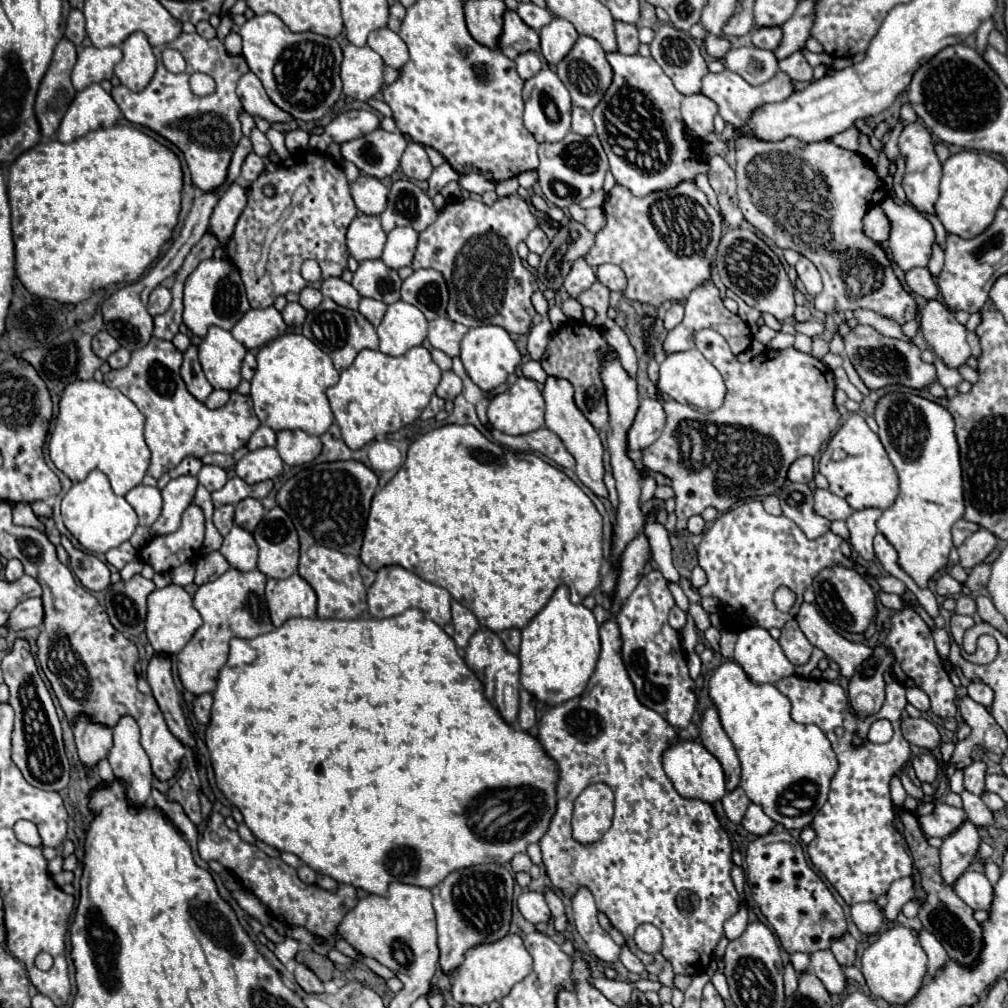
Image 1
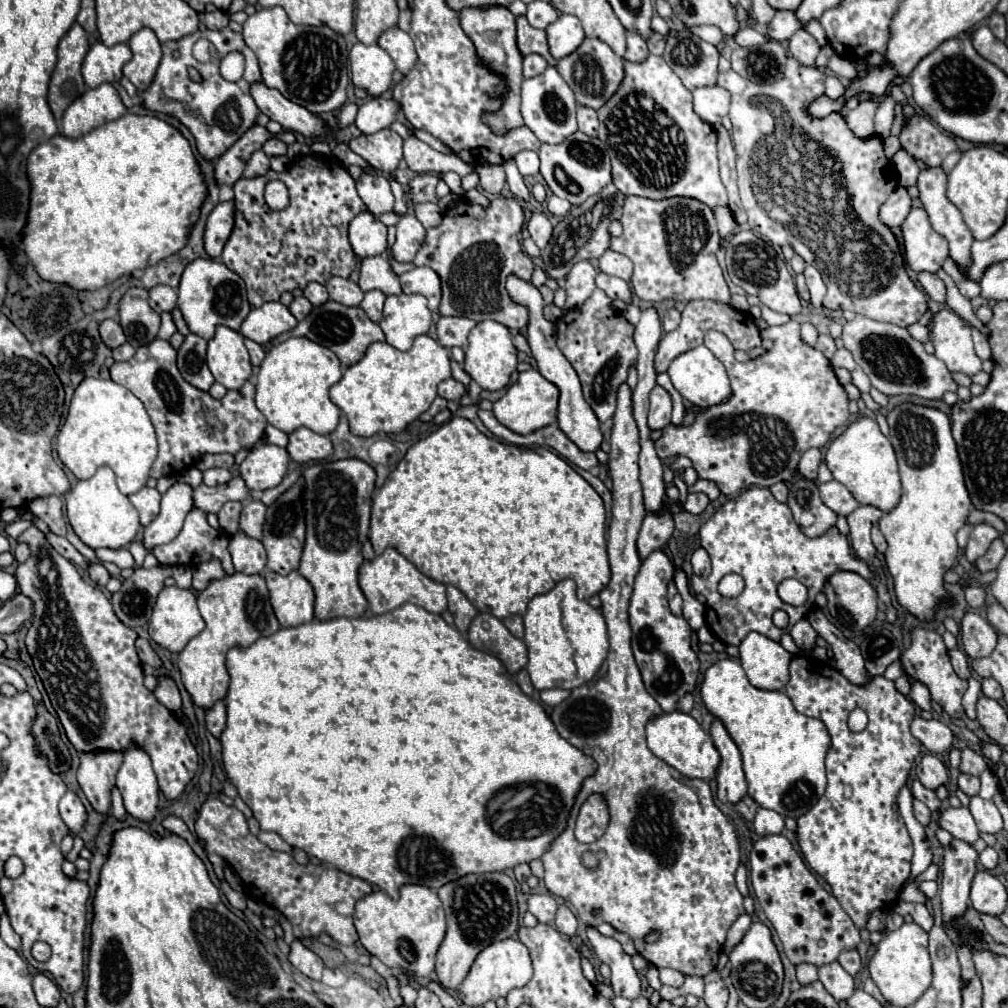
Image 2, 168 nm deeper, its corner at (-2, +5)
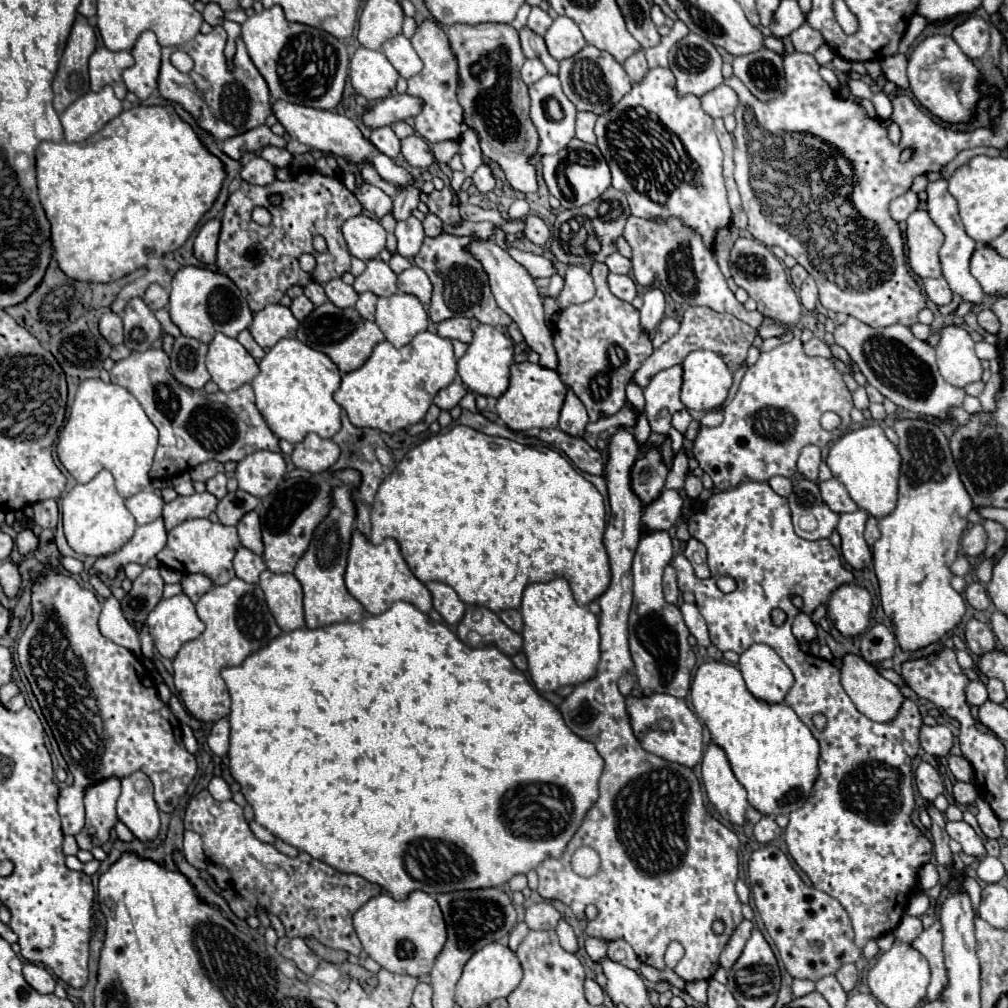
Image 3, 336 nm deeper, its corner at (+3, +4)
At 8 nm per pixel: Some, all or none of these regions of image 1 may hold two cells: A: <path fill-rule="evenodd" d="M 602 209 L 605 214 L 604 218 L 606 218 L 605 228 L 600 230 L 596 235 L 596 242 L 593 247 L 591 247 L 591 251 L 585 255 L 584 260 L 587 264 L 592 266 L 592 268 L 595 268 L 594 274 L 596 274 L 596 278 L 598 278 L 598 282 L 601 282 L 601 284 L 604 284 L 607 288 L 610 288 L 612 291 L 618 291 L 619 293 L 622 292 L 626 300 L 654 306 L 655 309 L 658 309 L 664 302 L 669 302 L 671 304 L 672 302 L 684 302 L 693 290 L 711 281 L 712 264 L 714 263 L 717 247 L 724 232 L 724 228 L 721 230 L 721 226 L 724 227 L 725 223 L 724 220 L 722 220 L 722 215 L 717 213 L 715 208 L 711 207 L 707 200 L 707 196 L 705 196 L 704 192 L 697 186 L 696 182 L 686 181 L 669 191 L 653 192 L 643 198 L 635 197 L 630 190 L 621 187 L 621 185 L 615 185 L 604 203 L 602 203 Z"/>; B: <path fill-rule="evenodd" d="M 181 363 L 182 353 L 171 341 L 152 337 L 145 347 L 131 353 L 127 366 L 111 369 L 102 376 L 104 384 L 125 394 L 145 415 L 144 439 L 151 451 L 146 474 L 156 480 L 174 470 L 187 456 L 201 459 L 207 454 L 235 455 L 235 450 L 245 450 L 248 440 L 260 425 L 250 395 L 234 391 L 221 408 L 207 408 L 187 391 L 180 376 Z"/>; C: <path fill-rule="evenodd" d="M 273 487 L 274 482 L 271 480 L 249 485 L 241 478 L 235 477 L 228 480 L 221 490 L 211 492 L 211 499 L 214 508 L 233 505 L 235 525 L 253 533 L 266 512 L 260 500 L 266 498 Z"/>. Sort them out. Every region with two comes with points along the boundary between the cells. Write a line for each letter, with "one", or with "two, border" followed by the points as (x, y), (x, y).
A: two, border (595, 268), (600, 262), (614, 263), (626, 277), (627, 283), (623, 292)
B: one
C: two, border (259, 501), (255, 497), (245, 497), (234, 507)

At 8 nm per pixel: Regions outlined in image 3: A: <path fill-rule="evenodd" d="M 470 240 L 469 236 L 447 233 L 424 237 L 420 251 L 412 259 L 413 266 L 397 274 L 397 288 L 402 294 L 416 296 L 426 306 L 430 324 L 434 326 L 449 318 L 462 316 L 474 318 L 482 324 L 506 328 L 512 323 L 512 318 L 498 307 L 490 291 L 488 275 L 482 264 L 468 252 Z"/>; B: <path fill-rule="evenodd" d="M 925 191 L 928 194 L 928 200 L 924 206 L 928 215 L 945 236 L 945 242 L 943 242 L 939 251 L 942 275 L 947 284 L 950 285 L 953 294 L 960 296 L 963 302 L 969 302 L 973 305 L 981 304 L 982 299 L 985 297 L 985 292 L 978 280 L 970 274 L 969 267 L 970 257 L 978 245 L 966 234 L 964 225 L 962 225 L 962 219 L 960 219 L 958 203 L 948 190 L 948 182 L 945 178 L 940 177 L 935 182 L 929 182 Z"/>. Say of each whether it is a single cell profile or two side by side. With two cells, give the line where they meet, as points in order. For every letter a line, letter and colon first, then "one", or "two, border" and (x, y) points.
A: two, border (413, 265), (417, 265), (425, 273), (432, 287), (430, 300), (426, 306)
B: one

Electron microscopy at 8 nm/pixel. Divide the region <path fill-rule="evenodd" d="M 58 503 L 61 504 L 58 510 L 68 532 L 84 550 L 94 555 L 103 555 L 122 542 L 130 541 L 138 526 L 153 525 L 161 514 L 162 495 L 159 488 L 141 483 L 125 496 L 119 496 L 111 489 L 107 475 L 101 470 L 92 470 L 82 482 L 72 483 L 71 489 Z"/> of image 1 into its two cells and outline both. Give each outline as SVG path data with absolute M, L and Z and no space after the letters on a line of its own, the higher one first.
M92 470L82 482L72 483L71 489L58 500L60 515L66 529L86 551L94 555L105 554L122 542L130 541L138 525L138 517L124 496L111 489L109 477L101 470Z
M143 485L136 486L124 496L135 510L140 527L151 527L161 514L162 495L159 488Z

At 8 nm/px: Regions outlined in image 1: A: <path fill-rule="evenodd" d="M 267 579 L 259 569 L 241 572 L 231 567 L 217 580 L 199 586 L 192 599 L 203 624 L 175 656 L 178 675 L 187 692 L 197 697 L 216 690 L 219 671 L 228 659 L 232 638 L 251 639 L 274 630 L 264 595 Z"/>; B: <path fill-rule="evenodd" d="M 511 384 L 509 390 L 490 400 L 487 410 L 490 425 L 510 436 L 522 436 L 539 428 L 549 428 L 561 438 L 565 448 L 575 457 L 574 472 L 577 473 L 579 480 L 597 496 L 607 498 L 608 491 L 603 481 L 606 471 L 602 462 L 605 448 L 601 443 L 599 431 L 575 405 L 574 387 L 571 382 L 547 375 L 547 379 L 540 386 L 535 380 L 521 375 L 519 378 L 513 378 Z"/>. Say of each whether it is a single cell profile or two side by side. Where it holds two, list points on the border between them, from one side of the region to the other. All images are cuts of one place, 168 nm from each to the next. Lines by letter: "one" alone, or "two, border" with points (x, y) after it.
A: one
B: two, border (541, 386), (545, 404), (544, 422), (546, 426)

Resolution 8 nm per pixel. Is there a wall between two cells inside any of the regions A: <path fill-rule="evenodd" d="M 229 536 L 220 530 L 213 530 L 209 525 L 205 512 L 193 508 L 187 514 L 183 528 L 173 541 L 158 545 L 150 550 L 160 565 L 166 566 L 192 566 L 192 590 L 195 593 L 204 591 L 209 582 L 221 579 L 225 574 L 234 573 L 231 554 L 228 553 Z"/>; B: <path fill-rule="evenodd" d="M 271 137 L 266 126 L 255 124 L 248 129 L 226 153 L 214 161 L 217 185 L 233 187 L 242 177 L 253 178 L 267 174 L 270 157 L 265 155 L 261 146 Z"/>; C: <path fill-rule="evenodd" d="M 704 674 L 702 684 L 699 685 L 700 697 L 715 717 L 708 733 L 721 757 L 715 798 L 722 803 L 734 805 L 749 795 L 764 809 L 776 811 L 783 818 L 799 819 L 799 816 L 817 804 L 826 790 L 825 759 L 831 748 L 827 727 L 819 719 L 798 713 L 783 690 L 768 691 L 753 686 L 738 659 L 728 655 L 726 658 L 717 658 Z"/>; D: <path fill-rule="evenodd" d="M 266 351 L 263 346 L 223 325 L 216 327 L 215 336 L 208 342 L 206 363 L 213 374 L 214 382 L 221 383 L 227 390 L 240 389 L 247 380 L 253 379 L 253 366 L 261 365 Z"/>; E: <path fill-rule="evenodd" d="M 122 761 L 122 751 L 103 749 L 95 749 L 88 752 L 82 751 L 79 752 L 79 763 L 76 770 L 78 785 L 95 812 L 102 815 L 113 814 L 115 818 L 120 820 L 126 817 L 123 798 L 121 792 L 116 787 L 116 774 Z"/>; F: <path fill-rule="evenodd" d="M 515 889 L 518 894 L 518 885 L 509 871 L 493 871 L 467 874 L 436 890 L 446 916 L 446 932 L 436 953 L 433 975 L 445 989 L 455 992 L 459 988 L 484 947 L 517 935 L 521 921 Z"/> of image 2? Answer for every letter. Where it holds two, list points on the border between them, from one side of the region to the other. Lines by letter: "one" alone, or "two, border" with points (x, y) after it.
A: two, border (193, 567), (200, 562), (216, 558), (225, 573)
B: two, border (260, 150), (256, 150), (246, 161), (242, 172), (243, 176)
C: two, border (715, 718), (721, 721), (740, 753), (748, 794)
D: two, border (244, 338), (244, 345), (252, 366)
E: two, border (115, 786), (110, 790), (110, 813)
F: one

